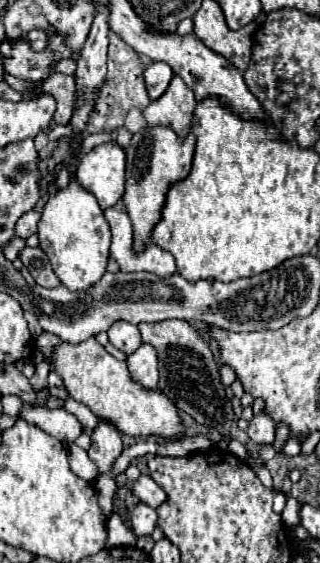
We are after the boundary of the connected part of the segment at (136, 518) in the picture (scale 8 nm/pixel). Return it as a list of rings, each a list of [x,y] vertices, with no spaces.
[[[140,502],[132,514],[130,514],[130,522],[132,522],[132,528],[134,528],[134,534],[140,538],[140,536],[150,536],[152,530],[156,528],[156,510],[150,508],[148,504]]]

